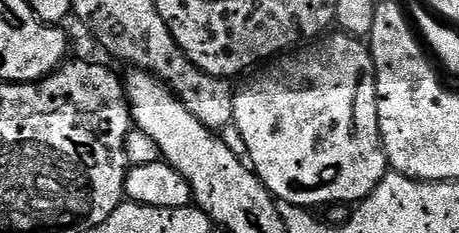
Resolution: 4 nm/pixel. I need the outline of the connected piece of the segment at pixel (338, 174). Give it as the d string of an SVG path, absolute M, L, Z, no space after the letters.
M340 31L334 32L334 34L334 37L329 37L330 35L322 36L304 47L298 48L296 51L289 51L284 55L278 56L272 63L266 64L264 68L257 71L262 71L262 73L254 72L248 78L250 81L242 89L238 88L233 94L235 115L233 116L232 125L239 127L239 135L243 135L243 139L247 143L247 161L253 172L269 188L269 192L273 194L277 201L286 201L292 205L298 205L300 209L308 209L310 211L317 211L320 205L327 205L326 207L349 207L354 203L364 201L365 198L371 195L371 191L375 191L375 187L384 179L387 172L385 148L381 146L381 132L379 131L377 76L373 66L373 55L364 40L351 37L348 33Z

